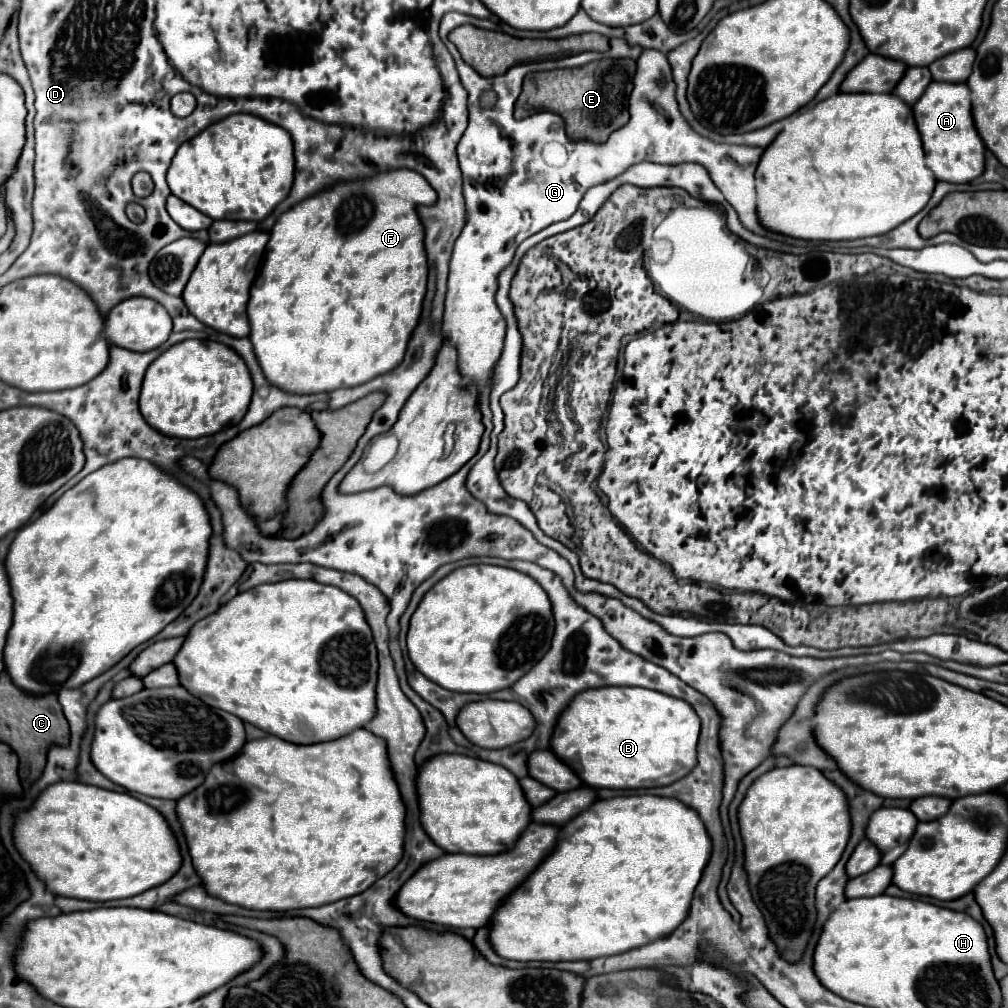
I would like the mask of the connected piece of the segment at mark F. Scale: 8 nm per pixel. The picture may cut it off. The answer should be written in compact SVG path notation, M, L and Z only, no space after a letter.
M391 170L389 174L379 174L377 178L373 176L371 180L337 184L335 188L329 188L321 192L319 196L311 196L309 200L303 200L301 204L281 214L281 218L275 222L271 230L271 240L267 244L265 260L261 268L261 280L257 280L257 284L253 284L253 288L250 289L246 310L249 324L251 324L249 340L253 344L255 356L259 358L263 374L271 384L277 384L277 388L285 392L301 392L301 394L333 392L337 388L353 388L353 386L365 384L373 380L375 376L385 374L393 370L397 364L401 364L407 342L421 318L421 306L427 292L427 276L429 276L427 256L423 250L423 226L417 216L416 204L433 206L435 202L437 202L437 192L421 174L413 170Z

